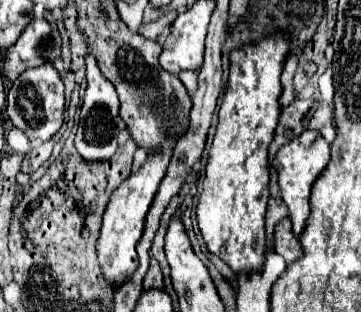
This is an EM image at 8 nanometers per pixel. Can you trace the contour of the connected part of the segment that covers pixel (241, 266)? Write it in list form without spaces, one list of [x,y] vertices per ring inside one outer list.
[[[262,41],[262,45],[248,45],[246,49],[236,49],[230,55],[230,79],[224,93],[214,141],[208,153],[202,193],[198,201],[198,227],[202,239],[210,253],[218,255],[224,263],[232,267],[236,275],[242,271],[254,273],[262,271],[266,261],[266,233],[264,233],[264,213],[270,197],[268,191],[268,145],[274,137],[274,129],[280,115],[280,75],[284,69],[286,45],[282,41]]]

